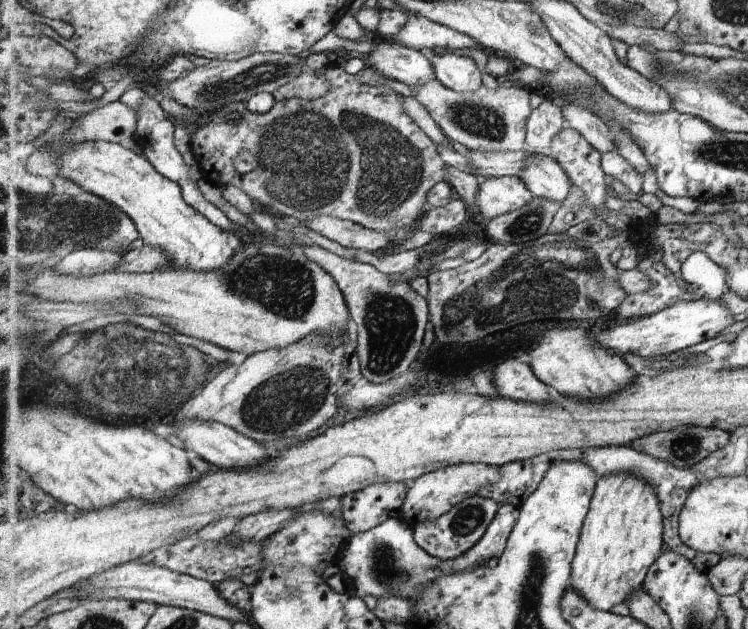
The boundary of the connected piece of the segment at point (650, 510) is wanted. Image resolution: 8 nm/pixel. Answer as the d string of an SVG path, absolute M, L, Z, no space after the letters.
M620 473L599 479L572 565L571 588L596 610L609 612L617 604L627 603L635 592L643 588L651 566L666 549L663 539L664 524L657 489L649 481L632 476L630 473Z

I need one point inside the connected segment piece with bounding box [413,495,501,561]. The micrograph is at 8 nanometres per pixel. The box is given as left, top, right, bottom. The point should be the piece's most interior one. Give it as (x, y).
(454, 534)

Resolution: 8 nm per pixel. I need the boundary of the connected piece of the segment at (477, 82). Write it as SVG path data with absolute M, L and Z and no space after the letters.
M427 51L438 80L456 92L478 92L483 87L483 72L469 57L455 54L437 55Z

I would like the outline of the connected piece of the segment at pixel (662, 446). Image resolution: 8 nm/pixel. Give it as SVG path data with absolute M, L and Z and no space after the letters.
M683 425L671 431L656 431L639 439L635 445L639 452L673 464L676 468L692 468L699 465L715 450L730 444L732 434L722 429Z

